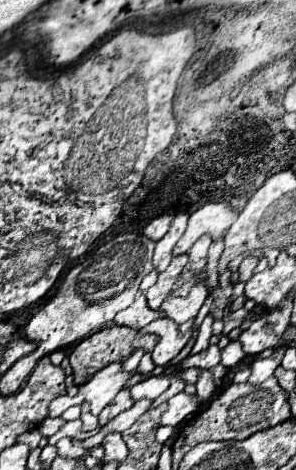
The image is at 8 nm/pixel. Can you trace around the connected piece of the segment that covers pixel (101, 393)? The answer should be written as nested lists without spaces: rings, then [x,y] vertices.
[[[114,362],[98,370],[86,384],[82,384],[80,392],[86,396],[86,402],[94,404],[94,414],[100,414],[102,408],[112,402],[112,398],[128,384],[134,374],[138,374],[138,370],[126,372],[120,362]]]

